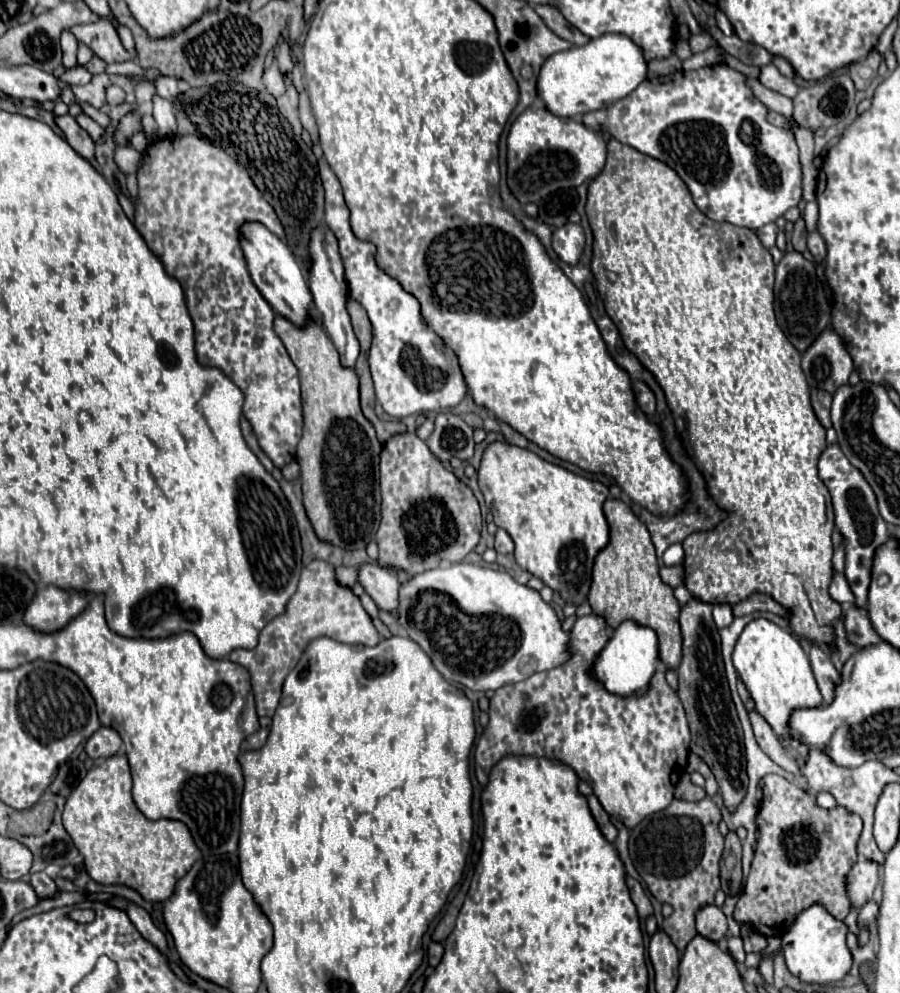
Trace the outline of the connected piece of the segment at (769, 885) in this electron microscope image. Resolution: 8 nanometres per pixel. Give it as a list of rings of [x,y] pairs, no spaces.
[[[767,774],[761,780],[761,790],[763,802],[757,814],[759,836],[751,862],[751,872],[745,884],[745,894],[741,894],[737,900],[735,920],[749,922],[753,930],[763,936],[783,936],[793,924],[795,916],[815,902],[823,904],[835,918],[845,920],[851,910],[851,900],[845,888],[845,876],[857,862],[857,840],[863,828],[861,818],[843,806],[835,806],[831,810],[819,808],[815,802],[817,792],[807,792],[779,774]]]

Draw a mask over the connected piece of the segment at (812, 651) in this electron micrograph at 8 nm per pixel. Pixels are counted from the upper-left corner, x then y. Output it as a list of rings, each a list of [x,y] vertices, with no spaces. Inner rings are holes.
[[[815,644],[809,648],[809,660],[811,660],[819,690],[823,694],[823,700],[825,700],[825,704],[829,704],[833,700],[833,688],[839,682],[839,672],[835,670],[831,656]]]

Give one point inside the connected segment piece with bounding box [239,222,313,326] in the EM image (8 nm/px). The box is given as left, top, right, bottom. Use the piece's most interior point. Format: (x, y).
(275, 272)

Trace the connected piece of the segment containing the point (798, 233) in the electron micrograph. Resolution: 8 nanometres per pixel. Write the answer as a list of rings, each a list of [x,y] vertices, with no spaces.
[[[797,218],[795,220],[795,228],[793,228],[793,248],[797,252],[803,252],[807,248],[807,230],[805,230],[803,218]]]

